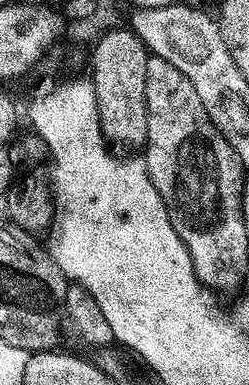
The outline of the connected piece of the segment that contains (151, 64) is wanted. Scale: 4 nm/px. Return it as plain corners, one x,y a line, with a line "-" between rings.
155,56
149,57
146,64
146,108
148,109
148,141
143,147
142,157
144,163
148,165
148,175
154,188
160,190
162,200
168,209
170,224
174,224
174,232
178,232
182,244
186,244
186,252
190,252
190,260
194,264
194,272
198,280
205,284
216,284
216,133
218,128
212,123
210,116
206,116
206,108
202,108
202,100
198,100
198,92
194,92
194,84
190,84
190,80
186,80
186,76
182,76
182,72
174,68
174,64
166,64
166,60

